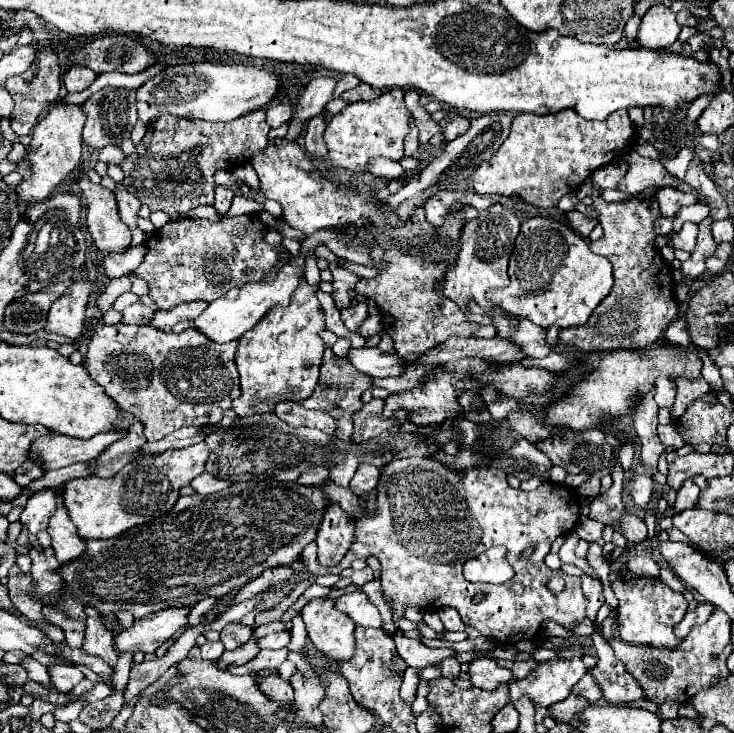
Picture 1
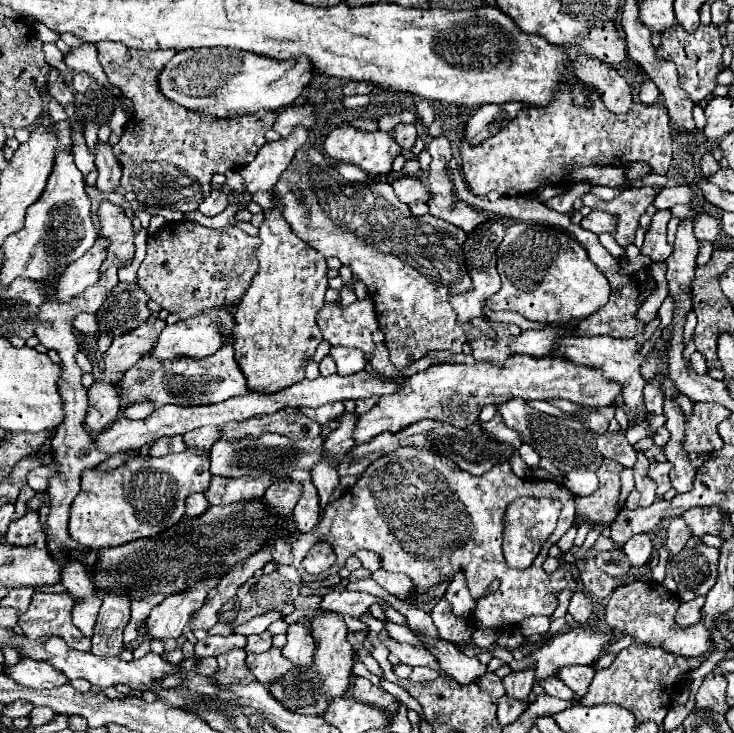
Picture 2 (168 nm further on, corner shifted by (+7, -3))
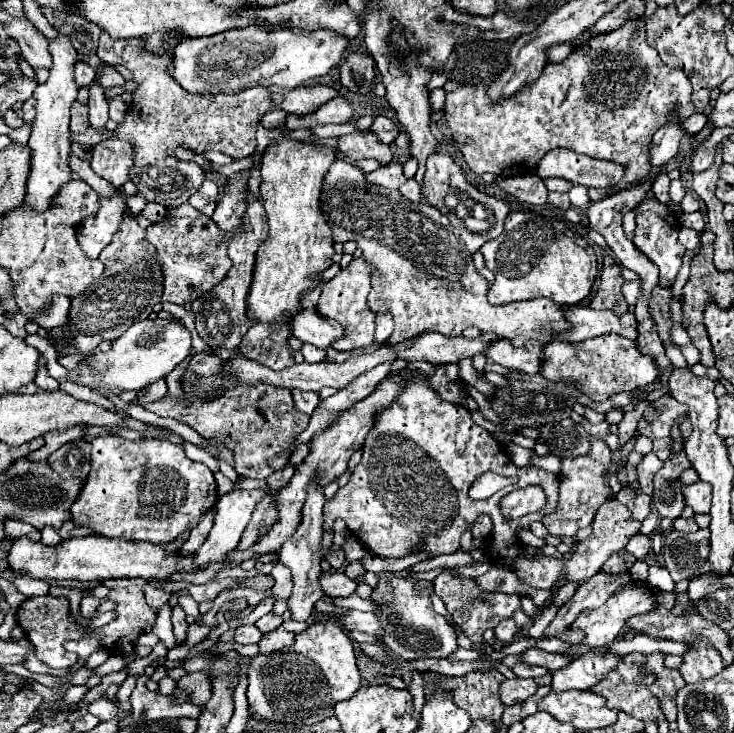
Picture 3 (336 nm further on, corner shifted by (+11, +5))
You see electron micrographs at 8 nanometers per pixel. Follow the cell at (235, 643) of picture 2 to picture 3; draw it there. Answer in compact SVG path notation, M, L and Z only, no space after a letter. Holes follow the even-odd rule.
M238 626L234 630L234 644L256 644L260 636L262 634L256 626Z

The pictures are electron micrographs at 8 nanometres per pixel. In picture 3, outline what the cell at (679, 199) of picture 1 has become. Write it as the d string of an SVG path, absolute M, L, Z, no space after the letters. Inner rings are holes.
M662 172L654 182L652 182L652 190L656 194L656 198L660 202L666 202L668 200L668 188L670 188L670 178L666 176L666 172Z

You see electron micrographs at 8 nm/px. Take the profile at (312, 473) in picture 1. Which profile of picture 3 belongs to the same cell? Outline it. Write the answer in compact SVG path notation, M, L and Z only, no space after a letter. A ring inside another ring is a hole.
M276 492L266 494L266 496L262 498L262 502L256 506L256 510L252 512L252 520L250 520L250 524L246 526L246 530L244 530L244 534L242 534L242 540L240 540L240 544L238 544L240 550L252 548L252 546L258 542L258 538L262 538L266 532L270 532L272 522L276 522L274 498L276 498Z

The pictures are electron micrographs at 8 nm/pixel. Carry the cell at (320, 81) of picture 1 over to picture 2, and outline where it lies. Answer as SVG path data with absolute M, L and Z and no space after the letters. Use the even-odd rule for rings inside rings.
M296 128L290 138L284 138L278 142L266 142L260 148L260 152L256 154L256 158L240 170L240 174L244 178L242 200L246 200L246 196L250 198L258 190L270 192L274 188L274 184L280 180L280 174L290 166L294 152L306 140L308 140L308 132L304 132L302 128L300 130Z

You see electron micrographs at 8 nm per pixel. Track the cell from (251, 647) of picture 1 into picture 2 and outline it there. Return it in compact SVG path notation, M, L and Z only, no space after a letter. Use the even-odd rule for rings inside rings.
M266 630L262 634L252 634L248 636L248 646L246 652L266 652L272 648L272 634Z

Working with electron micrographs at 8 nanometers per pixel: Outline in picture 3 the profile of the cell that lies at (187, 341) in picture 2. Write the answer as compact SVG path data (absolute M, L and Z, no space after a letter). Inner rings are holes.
M148 318L134 322L120 338L112 342L112 348L108 352L102 352L80 364L80 368L70 370L68 378L76 384L84 384L94 390L102 388L112 394L118 394L122 390L140 390L150 382L170 374L188 356L190 346L192 336L182 322L174 318Z

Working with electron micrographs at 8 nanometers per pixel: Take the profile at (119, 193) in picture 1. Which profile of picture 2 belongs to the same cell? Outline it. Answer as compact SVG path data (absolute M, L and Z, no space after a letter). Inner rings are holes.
M98 144L96 170L98 170L96 188L102 192L114 192L120 184L120 164L116 162L116 156L112 154L110 144Z

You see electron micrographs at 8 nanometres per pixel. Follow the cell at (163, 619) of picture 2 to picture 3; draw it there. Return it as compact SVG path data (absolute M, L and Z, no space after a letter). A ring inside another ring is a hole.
M260 488L260 490L250 490L250 492L228 492L228 494L222 494L216 502L216 518L214 518L214 526L208 534L208 540L194 552L194 566L198 568L206 568L206 566L212 566L212 564L218 564L218 562L224 562L224 558L238 546L240 542L240 536L246 528L246 524L250 522L250 516L252 516L252 510L254 506L260 502L260 498L268 492L270 488Z

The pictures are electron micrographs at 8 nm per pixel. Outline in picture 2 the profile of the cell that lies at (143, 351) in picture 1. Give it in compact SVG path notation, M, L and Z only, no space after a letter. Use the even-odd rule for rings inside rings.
M222 346L216 354L202 360L192 360L192 358L176 358L168 362L156 362L152 358L138 360L136 366L130 368L124 374L124 378L118 382L118 390L124 406L150 398L154 400L156 408L164 404L216 404L232 396L250 392L238 362L234 362L232 346ZM140 378L144 380L140 382Z

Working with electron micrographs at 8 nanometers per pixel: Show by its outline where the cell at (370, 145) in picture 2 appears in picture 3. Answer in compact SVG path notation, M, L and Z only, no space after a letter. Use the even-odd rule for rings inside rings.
M370 130L364 132L352 132L338 138L336 146L346 160L364 160L364 158L376 158L382 164L392 162L392 150L388 144L382 144Z

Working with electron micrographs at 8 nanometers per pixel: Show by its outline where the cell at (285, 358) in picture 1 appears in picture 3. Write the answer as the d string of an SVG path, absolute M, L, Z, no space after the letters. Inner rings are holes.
M278 138L274 140L264 156L262 156L262 184L260 184L260 202L266 210L266 224L268 224L268 238L262 242L262 246L256 252L256 264L254 264L254 274L252 274L252 286L246 298L246 316L252 322L250 330L242 338L238 350L242 356L256 360L272 370L284 370L294 364L294 350L288 346L288 338L292 336L290 322L288 318L292 314L298 314L302 310L302 296L308 290L314 290L318 286L316 276L320 276L330 264L332 264L332 238L330 238L330 228L326 226L326 220L320 212L320 188L322 188L322 178L336 158L332 148L316 148L316 146L302 146L298 140L286 140Z

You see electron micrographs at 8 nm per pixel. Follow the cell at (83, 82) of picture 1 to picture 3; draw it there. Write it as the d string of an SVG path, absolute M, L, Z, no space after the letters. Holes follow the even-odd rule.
M76 62L76 70L74 72L76 72L76 84L78 86L86 86L86 84L90 84L96 78L94 70L88 64L84 64L84 62Z

